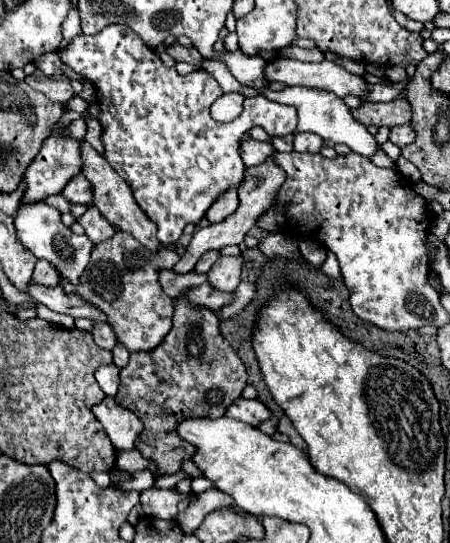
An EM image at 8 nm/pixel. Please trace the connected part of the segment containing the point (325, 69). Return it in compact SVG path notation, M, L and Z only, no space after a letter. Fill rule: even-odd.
M275 59L271 61L271 65L267 65L267 81L283 81L287 85L301 85L301 87L317 87L317 89L327 89L331 93L335 93L337 97L345 99L347 95L355 95L359 99L367 97L369 93L369 85L365 83L363 77L357 77L353 73L349 73L347 69L323 59L321 63L303 63L297 59Z

